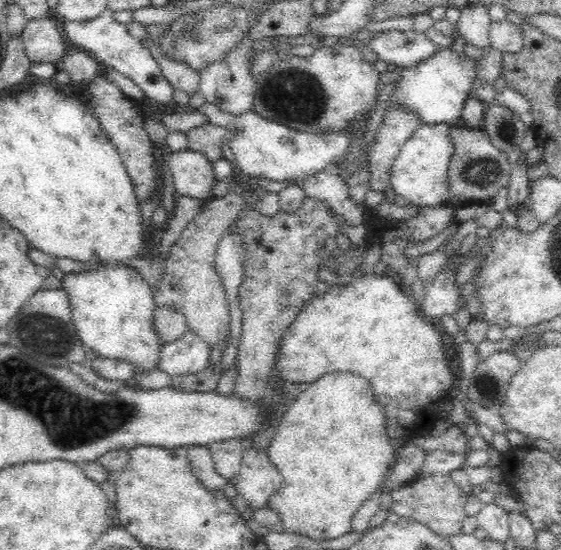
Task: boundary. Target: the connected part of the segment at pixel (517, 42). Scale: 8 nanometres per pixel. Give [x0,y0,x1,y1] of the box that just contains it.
[489,19,524,55]

